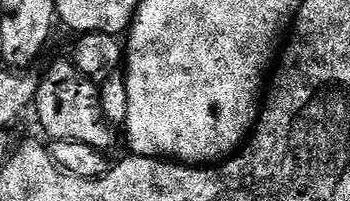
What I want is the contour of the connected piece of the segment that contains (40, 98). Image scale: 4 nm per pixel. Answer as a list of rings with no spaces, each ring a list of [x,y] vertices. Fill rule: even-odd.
[[[52,62],[48,71],[40,78],[34,114],[36,110],[36,118],[52,142],[74,140],[78,144],[90,144],[90,148],[108,152],[116,142],[117,131],[104,117],[101,93],[101,87],[97,83],[91,82],[86,76],[82,76],[82,72],[78,72],[75,62]]]

